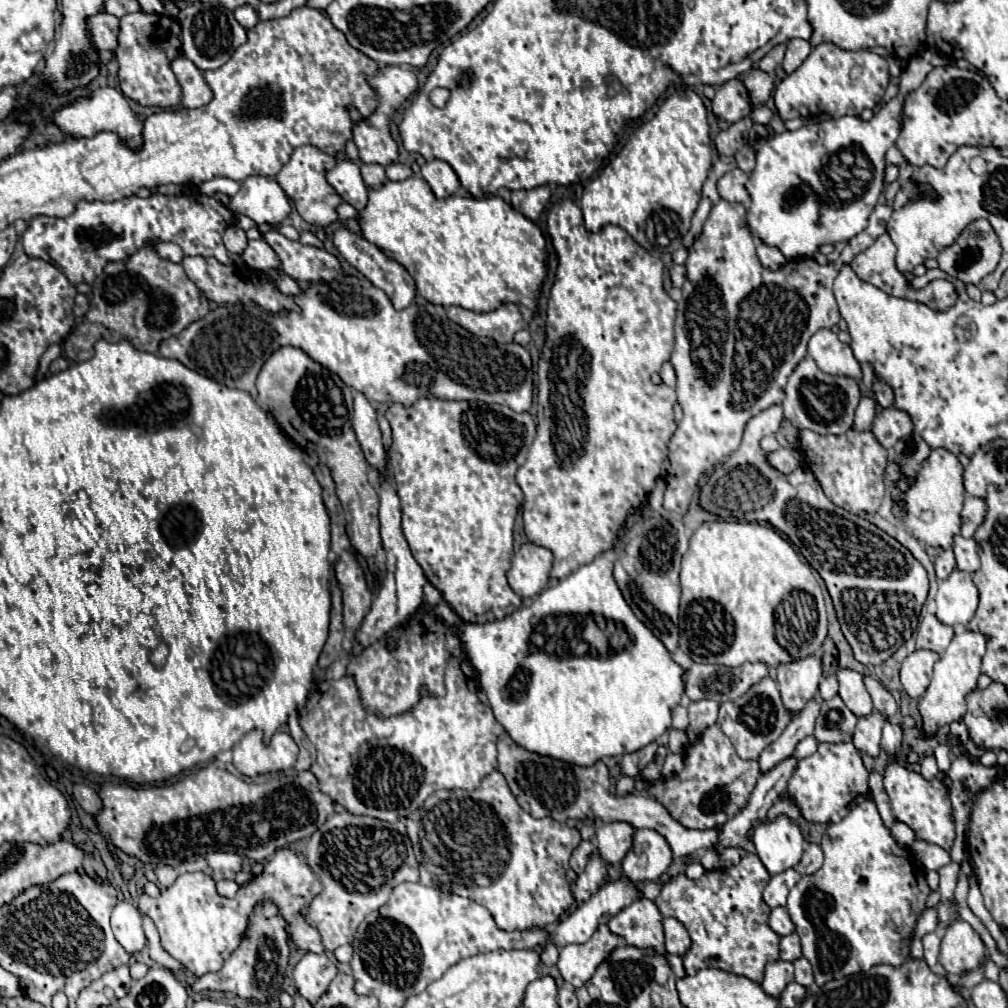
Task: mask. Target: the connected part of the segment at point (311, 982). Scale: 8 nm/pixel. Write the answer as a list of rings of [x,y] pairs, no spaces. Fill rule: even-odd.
[[[305,953],[293,969],[297,991],[311,1003],[327,991],[327,985],[335,975],[337,967],[325,953]]]

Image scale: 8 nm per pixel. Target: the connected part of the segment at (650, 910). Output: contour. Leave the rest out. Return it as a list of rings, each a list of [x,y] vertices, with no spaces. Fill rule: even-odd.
[[[635,899],[629,907],[621,909],[609,923],[615,935],[621,935],[637,949],[653,949],[657,955],[667,955],[663,945],[663,917],[657,905],[649,899]]]

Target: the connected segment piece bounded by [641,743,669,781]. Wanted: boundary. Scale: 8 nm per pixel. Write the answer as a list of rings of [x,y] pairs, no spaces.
[[[661,743],[659,745],[659,749],[657,749],[657,755],[655,755],[655,759],[643,769],[643,773],[641,773],[641,779],[647,779],[647,781],[655,781],[655,779],[659,779],[661,777],[661,767],[663,767],[663,761],[665,761],[665,757],[667,757],[667,747]]]

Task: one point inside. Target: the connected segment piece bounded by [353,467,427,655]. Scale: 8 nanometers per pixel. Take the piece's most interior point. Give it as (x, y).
(401, 593)

